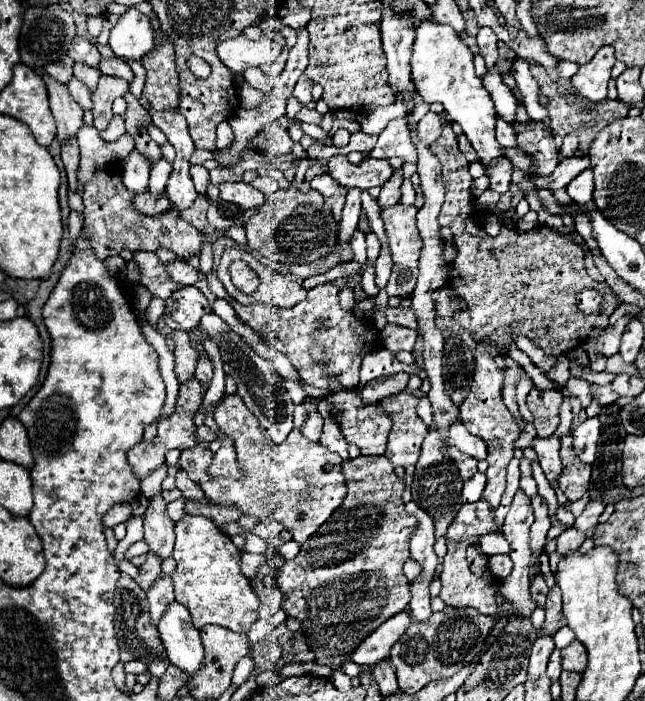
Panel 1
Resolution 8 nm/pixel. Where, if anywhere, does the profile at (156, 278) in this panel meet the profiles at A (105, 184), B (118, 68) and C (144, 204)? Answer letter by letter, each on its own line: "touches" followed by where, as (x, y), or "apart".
A: touches (144, 250)
B: apart
C: apart

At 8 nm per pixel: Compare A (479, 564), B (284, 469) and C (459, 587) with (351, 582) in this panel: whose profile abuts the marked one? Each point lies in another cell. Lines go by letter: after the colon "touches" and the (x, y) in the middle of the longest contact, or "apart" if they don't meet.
A: apart
B: touches (337, 508)
C: apart

